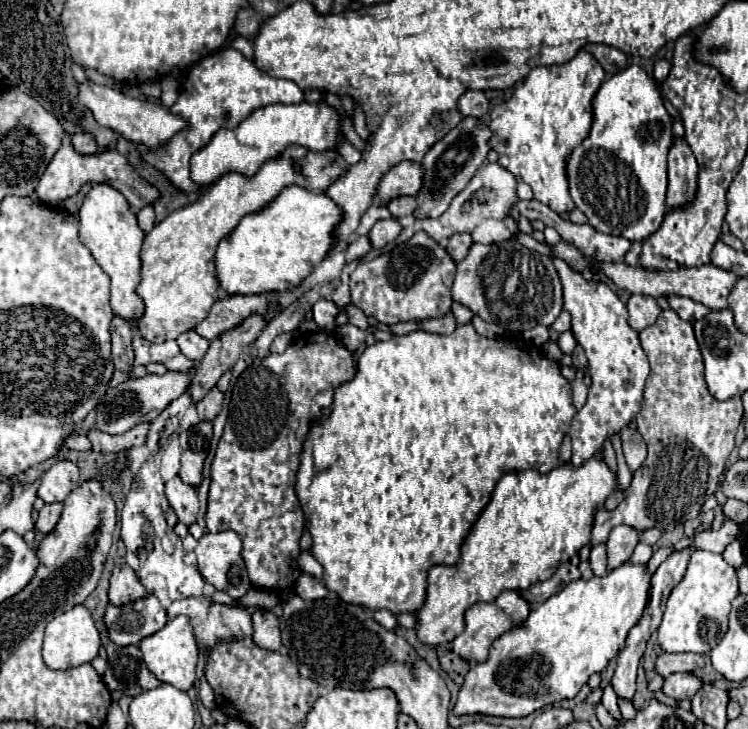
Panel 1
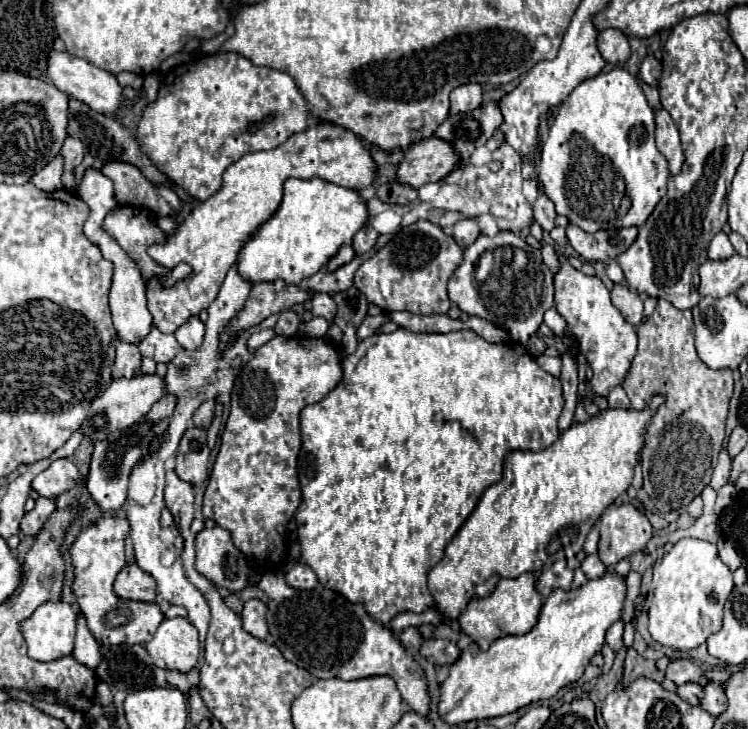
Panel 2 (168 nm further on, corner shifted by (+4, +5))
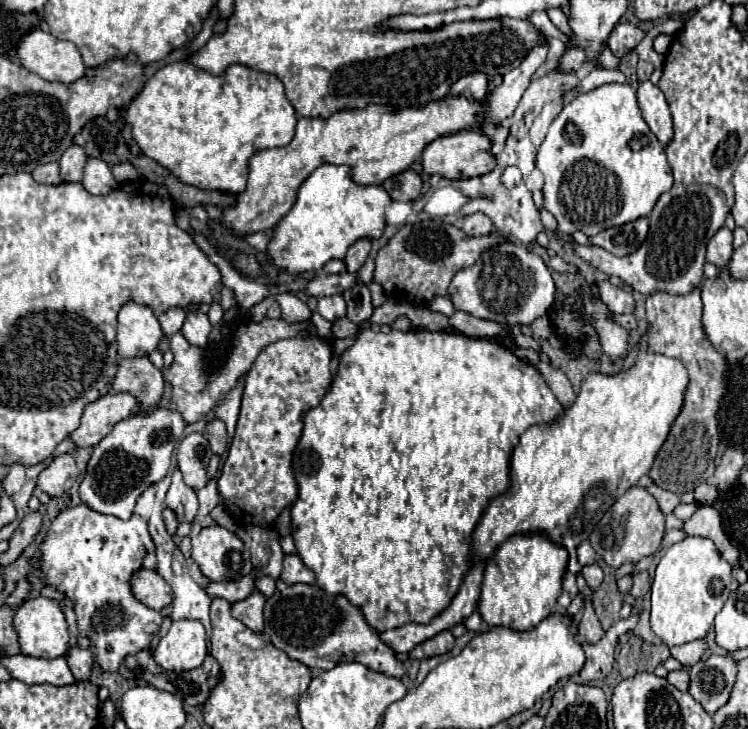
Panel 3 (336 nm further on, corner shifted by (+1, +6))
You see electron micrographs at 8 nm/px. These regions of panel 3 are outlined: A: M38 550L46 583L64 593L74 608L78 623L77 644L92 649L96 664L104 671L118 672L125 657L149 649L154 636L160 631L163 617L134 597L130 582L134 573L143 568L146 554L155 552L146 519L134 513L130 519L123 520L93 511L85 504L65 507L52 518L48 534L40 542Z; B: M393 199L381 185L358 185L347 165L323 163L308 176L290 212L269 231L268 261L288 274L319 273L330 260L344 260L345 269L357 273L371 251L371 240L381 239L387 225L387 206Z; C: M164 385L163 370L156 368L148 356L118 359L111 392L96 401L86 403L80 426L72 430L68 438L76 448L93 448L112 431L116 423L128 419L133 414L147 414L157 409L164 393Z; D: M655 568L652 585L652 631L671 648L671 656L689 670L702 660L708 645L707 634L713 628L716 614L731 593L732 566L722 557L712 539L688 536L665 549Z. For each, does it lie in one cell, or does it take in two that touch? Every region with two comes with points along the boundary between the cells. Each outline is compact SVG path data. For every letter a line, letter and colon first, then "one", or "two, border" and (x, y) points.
A: one
B: two, border (370, 240), (365, 237), (358, 239), (345, 252), (342, 257), (343, 259)
C: two, border (111, 392), (128, 392), (131, 394), (138, 405), (136, 413)
D: two, border (703, 638), (696, 638), (670, 647)

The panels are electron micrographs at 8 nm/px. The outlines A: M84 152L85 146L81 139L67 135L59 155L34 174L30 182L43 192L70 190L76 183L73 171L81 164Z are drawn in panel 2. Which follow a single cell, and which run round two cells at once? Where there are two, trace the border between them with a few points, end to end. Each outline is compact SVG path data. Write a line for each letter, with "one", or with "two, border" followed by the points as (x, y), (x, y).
A: two, border (60, 152), (63, 161), (61, 180), (64, 188)

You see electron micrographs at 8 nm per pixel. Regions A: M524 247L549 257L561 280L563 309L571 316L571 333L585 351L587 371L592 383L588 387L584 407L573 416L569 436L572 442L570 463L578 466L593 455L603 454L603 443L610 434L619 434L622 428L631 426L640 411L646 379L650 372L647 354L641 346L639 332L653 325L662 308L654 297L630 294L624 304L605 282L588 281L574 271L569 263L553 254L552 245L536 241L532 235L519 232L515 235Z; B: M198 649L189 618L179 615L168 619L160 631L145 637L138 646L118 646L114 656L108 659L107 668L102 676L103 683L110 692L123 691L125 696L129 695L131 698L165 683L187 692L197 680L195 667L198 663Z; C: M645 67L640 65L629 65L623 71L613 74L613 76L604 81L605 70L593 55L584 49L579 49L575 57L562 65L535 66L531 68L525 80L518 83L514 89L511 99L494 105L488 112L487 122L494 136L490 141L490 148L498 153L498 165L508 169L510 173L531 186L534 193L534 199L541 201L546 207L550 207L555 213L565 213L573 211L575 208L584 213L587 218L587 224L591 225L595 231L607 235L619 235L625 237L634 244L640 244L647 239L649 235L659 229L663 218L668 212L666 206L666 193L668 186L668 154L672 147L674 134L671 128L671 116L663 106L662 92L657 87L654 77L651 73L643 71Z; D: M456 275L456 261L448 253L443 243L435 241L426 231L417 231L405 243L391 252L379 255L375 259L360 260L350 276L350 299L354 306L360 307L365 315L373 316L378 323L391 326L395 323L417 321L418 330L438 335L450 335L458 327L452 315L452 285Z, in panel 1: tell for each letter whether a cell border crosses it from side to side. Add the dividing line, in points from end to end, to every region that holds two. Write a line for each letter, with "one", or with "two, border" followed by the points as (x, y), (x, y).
A: two, border (626, 304), (628, 324), (638, 332)
B: two, border (138, 646), (144, 664), (162, 683)
C: two, border (604, 81), (592, 95), (588, 133), (564, 159), (568, 193), (576, 207)
D: two, border (451, 313), (449, 312), (439, 317), (426, 318), (419, 322)

